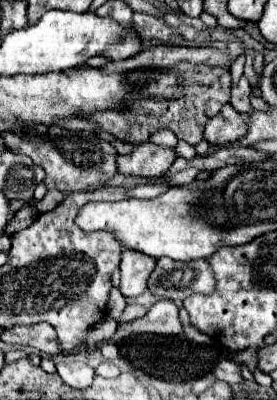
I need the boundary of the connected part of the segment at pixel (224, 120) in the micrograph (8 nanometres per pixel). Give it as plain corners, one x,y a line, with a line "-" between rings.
225,104
225,108
221,108
221,112
207,122
203,138
209,144
227,144
239,140
245,134
245,130
247,126
243,116
231,104

